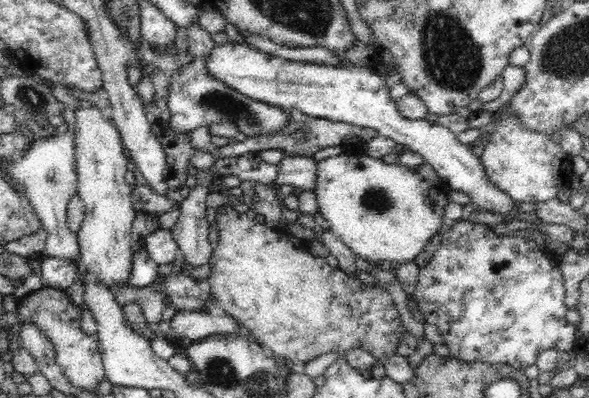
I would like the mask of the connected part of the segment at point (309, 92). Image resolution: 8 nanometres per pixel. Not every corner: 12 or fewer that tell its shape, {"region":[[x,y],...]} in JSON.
{"region":[[371,35],[296,62],[232,43],[209,77],[285,111],[373,129],[479,210],[517,219],[449,129],[405,119]]}

